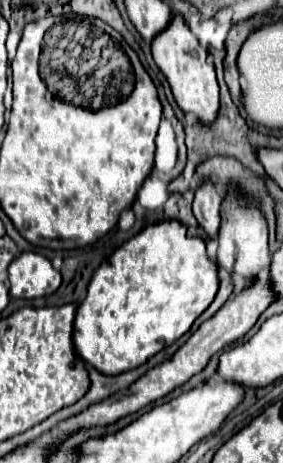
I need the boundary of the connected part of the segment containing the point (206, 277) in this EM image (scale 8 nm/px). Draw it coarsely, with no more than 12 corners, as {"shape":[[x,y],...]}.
{"shape":[[146,226],[94,272],[74,352],[122,374],[218,290],[206,242]]}

